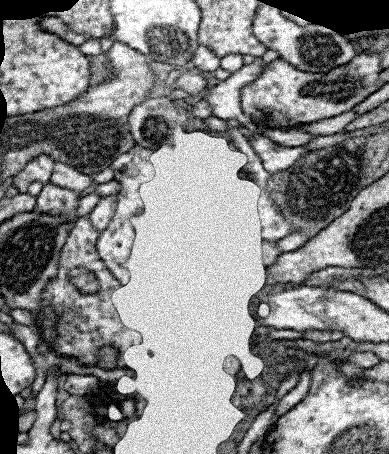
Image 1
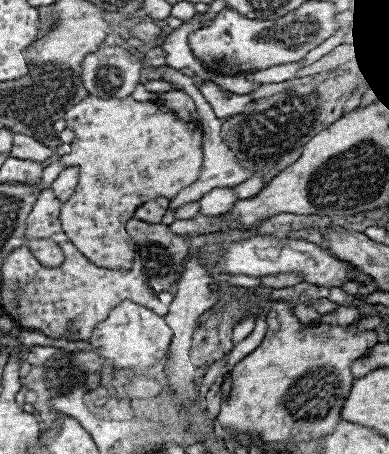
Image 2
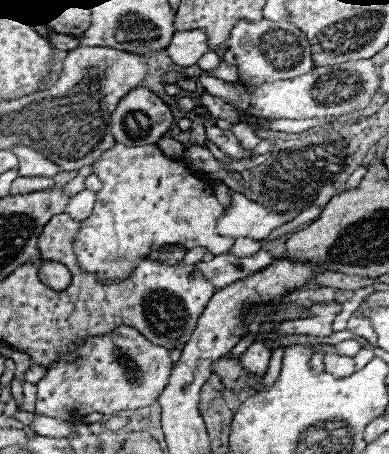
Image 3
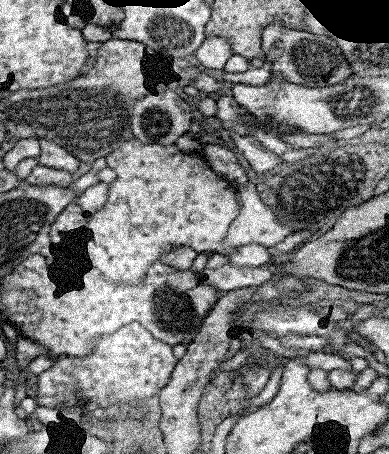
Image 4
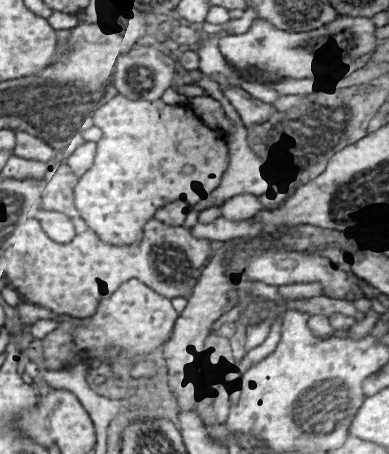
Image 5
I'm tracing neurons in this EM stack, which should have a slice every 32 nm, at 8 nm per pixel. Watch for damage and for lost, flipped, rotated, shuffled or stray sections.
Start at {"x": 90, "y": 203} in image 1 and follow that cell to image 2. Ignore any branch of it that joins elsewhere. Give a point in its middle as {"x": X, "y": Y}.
{"x": 51, "y": 174}

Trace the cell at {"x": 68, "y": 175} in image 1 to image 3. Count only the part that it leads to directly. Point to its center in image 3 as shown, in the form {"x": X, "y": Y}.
{"x": 32, "y": 164}

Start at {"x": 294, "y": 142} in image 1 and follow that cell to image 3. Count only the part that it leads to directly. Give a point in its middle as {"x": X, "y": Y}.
{"x": 243, "y": 132}

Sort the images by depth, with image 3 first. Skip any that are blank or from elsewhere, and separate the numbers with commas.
3, 4, 5, 2, 1

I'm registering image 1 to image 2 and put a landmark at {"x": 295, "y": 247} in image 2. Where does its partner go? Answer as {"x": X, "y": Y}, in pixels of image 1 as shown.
{"x": 341, "y": 301}

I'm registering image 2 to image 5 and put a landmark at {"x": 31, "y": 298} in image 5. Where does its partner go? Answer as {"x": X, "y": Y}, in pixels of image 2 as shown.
{"x": 25, "y": 326}

